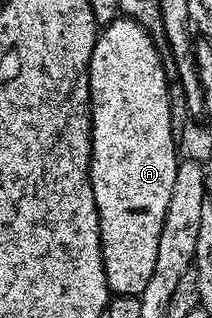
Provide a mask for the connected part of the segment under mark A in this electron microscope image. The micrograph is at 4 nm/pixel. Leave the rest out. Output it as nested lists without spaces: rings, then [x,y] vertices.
[[[117,18],[103,25],[88,67],[92,118],[90,178],[100,219],[100,249],[106,282],[117,296],[140,297],[146,290],[146,282],[150,282],[150,274],[154,274],[154,262],[158,262],[158,238],[162,234],[166,206],[170,206],[178,163],[178,142],[172,137],[170,122],[169,79],[150,34],[146,34],[138,22]]]

